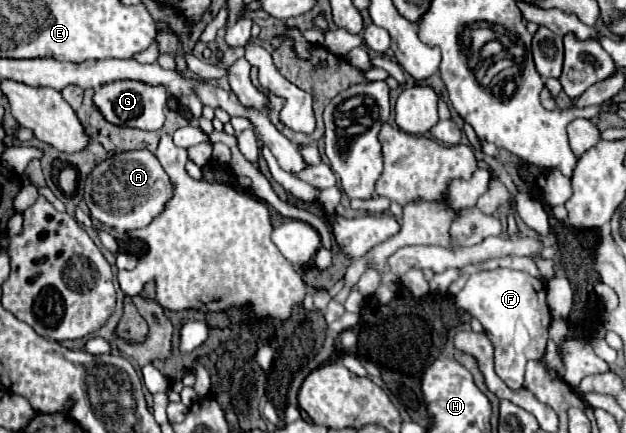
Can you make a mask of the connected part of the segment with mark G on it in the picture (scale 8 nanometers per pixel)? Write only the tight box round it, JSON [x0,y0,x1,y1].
[95,81,167,131]

